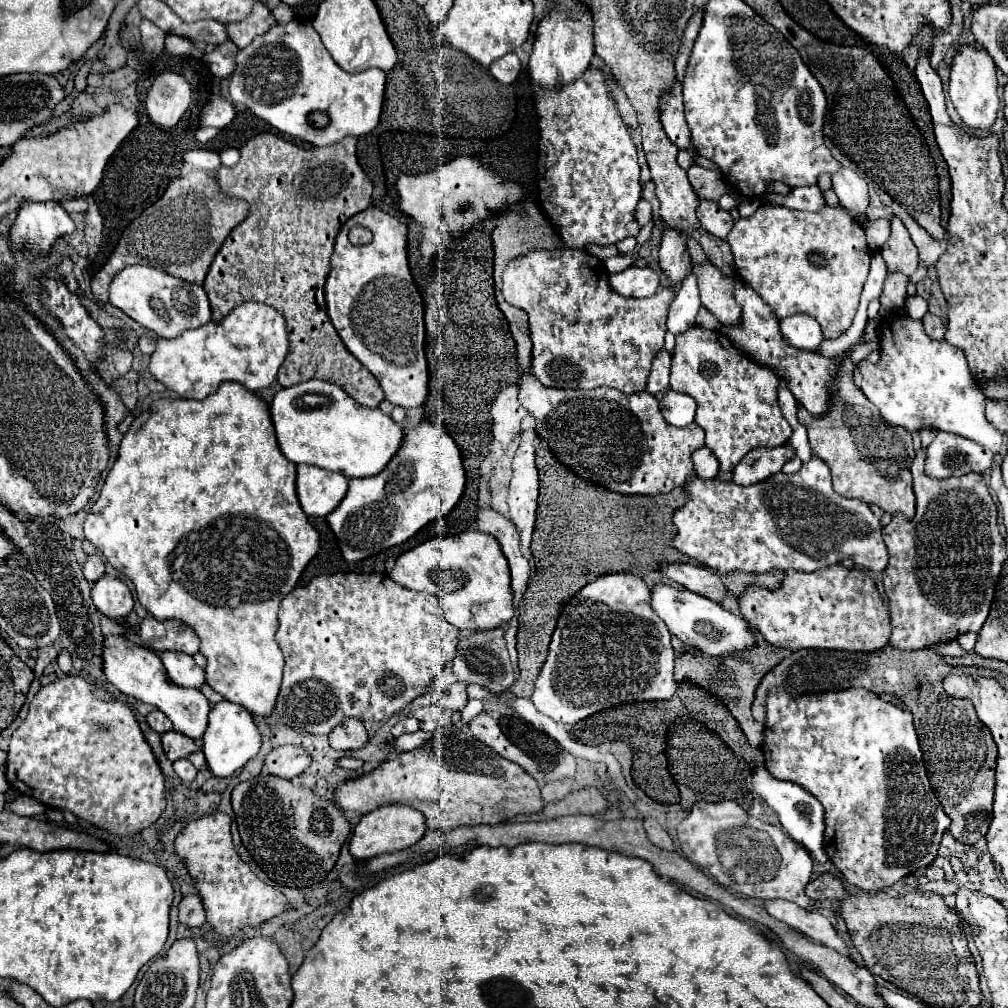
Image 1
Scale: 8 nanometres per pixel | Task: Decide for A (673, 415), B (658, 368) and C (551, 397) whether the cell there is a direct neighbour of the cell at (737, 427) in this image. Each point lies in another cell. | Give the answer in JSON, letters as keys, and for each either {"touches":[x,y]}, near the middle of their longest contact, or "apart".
{"A":{"touches":[688,396]},"B":{"touches":[669,371]},"C":{"touches":[702,430]}}

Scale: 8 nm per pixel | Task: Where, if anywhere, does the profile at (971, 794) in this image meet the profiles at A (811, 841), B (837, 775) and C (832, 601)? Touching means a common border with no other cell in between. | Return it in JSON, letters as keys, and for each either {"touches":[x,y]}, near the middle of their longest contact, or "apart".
{"A":"apart","B":{"touches":[926,770]},"C":{"touches":[840,649]}}

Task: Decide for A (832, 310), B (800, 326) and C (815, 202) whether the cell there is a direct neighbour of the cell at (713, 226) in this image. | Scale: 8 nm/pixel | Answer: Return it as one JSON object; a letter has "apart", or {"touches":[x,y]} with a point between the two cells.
{"A":{"touches":[730,230]},"B":"apart","C":"apart"}

